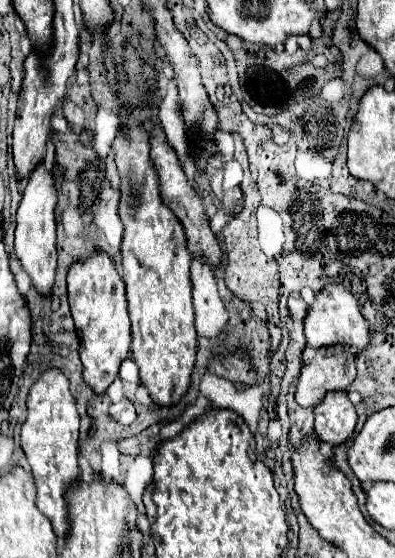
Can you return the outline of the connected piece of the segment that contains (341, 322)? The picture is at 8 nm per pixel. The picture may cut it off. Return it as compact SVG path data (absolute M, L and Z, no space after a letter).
M330 284L316 294L316 302L310 306L304 318L304 334L306 334L308 346L312 348L322 348L330 344L348 344L348 348L362 350L370 342L368 324L358 308L356 298L352 296L350 290L338 284Z

